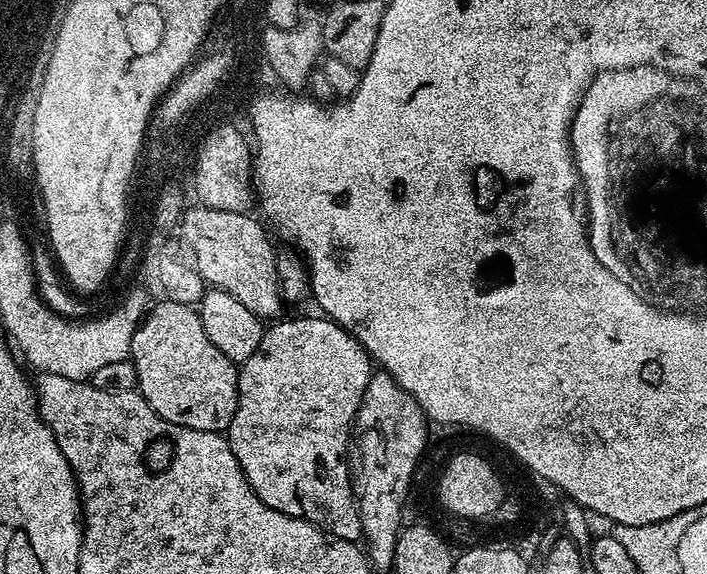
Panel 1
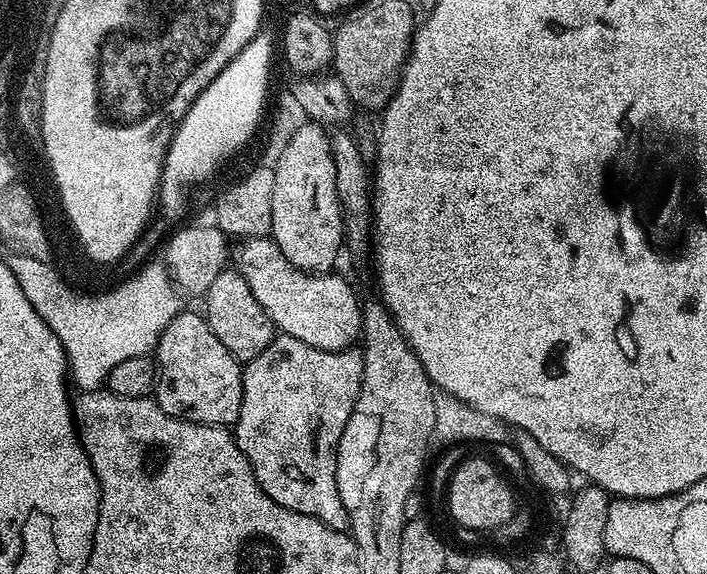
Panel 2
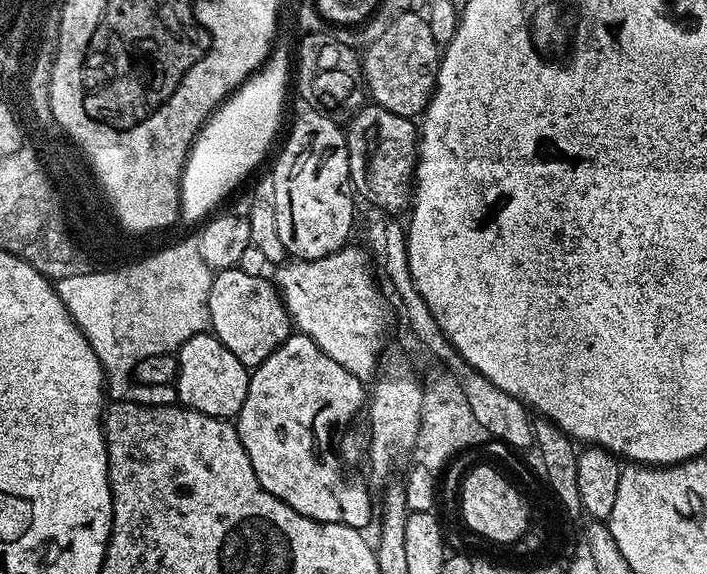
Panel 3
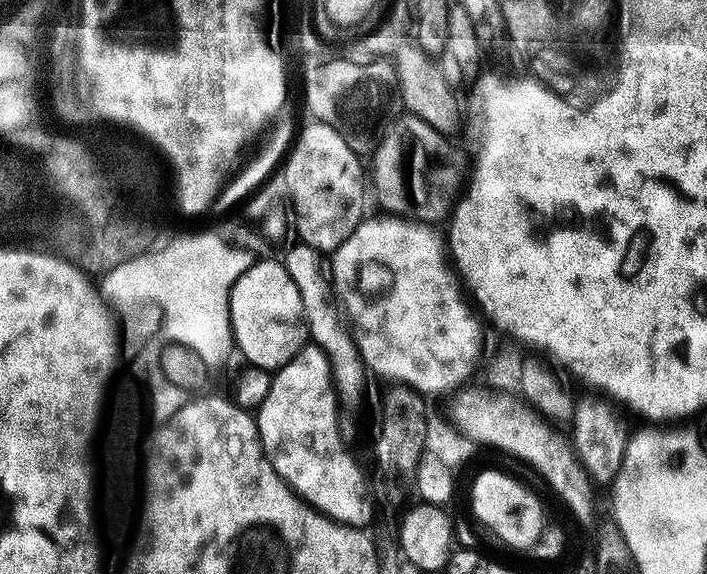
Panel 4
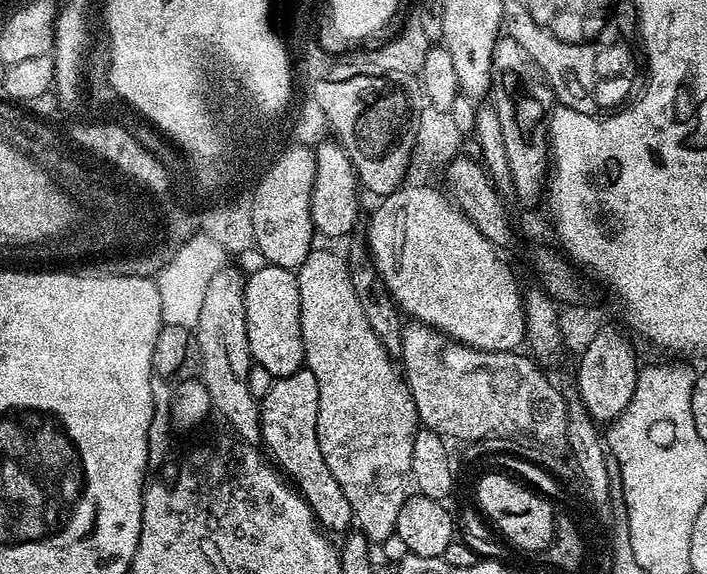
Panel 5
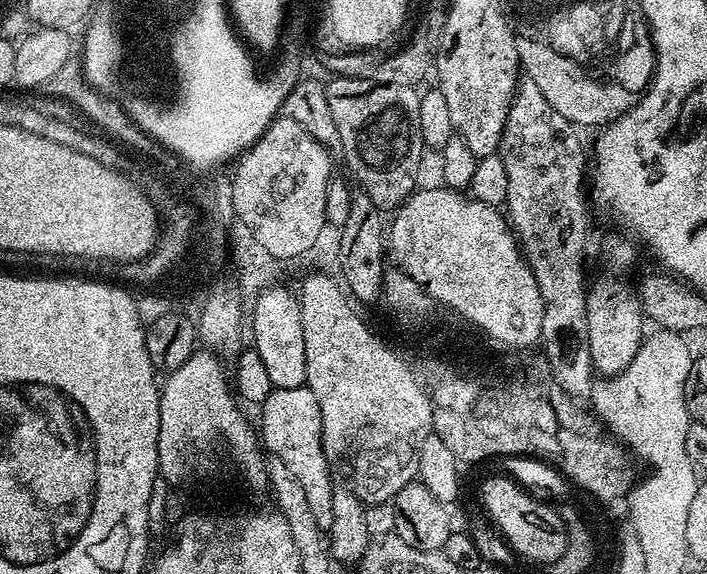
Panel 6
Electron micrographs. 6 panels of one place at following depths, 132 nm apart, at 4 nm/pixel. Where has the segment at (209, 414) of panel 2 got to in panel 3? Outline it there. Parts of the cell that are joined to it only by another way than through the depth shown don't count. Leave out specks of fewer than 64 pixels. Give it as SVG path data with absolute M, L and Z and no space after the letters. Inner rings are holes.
M209 338L200 348L200 381L196 384L196 343L190 339L181 344L178 349L178 374L174 385L179 396L179 403L184 406L192 406L197 403L196 392L200 395L198 407L208 416L223 416L235 418L242 410L242 402L246 402L246 390L248 389L248 377L250 370L220 340Z

